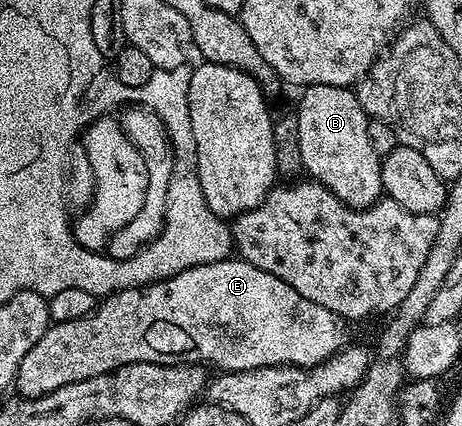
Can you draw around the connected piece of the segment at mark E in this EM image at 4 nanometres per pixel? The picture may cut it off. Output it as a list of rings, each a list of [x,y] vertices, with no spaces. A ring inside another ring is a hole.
[[[227,259],[185,269],[139,289],[111,293],[95,304],[88,317],[53,322],[44,335],[40,335],[40,343],[20,362],[16,389],[25,398],[48,395],[48,391],[56,391],[56,387],[68,387],[68,383],[80,383],[80,379],[92,379],[128,363],[215,365],[216,370],[228,373],[274,365],[309,369],[343,348],[342,325],[328,307],[304,299],[304,295],[288,287],[284,279],[276,279],[276,275],[268,275],[268,271],[260,271],[260,267],[252,267],[247,261]]]

